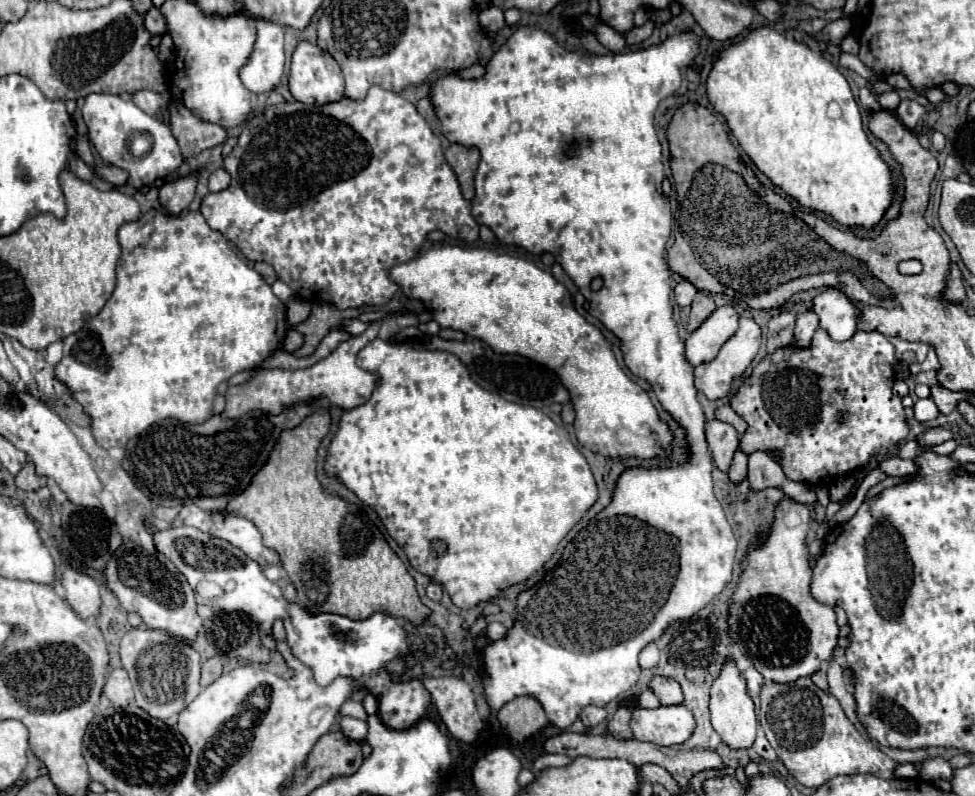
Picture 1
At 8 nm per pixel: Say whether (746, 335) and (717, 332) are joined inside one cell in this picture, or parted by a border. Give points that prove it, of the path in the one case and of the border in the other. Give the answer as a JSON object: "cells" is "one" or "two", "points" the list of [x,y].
{"cells":"two","points":[[694,367],[717,357],[721,346],[731,336],[734,336],[735,332],[739,329],[739,320],[742,315]]}

